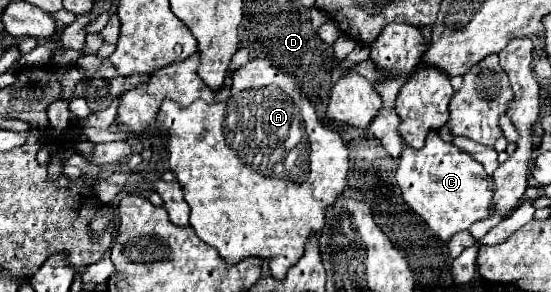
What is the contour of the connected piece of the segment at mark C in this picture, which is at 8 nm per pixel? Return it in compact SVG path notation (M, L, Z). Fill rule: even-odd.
M438 132L428 134L422 150L414 150L404 144L396 170L396 182L410 210L416 212L444 242L448 242L456 232L468 230L474 222L490 216L490 202L494 194L492 178L470 154L442 142Z

